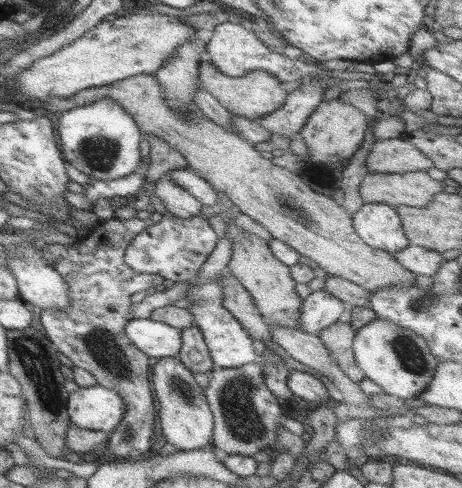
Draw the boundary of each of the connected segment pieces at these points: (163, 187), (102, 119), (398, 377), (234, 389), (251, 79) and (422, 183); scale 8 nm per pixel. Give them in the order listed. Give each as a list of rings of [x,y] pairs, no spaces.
[[[162,176],[155,186],[154,194],[161,200],[166,210],[178,220],[185,221],[201,214],[203,205],[194,196],[188,194],[184,187],[174,184],[170,176]]]
[[[98,99],[88,104],[66,109],[58,114],[58,132],[56,134],[64,160],[74,166],[76,170],[84,172],[92,181],[118,180],[129,176],[141,165],[140,144],[145,139],[133,116],[130,116],[130,113],[127,113],[115,100]]]
[[[381,318],[356,331],[353,355],[358,368],[368,380],[382,388],[384,393],[403,401],[418,397],[433,380],[438,366],[421,336]]]
[[[260,359],[250,364],[238,365],[232,368],[215,368],[212,370],[212,378],[208,387],[203,389],[209,409],[213,414],[212,446],[219,455],[232,456],[238,454],[252,457],[256,452],[270,449],[277,441],[278,427],[281,426],[280,418],[285,414],[280,412],[277,397],[266,386],[265,370]]]
[[[206,61],[199,65],[198,80],[198,89],[209,92],[228,112],[253,121],[258,121],[259,118],[278,110],[285,103],[288,94],[302,83],[302,80],[298,79],[290,83],[283,83],[266,71],[254,71],[234,78],[226,76],[213,64]]]
[[[426,171],[406,172],[398,174],[366,174],[360,184],[359,194],[362,203],[386,204],[390,207],[410,206],[426,208],[430,200],[434,200],[437,192],[444,189],[443,182],[433,180]]]

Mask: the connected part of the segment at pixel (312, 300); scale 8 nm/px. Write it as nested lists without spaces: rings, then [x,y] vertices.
[[[317,291],[302,298],[299,329],[317,335],[323,328],[334,324],[348,309],[338,297],[328,292]]]

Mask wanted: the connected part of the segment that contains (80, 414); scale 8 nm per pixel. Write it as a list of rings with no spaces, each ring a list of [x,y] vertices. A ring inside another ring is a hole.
[[[98,384],[80,387],[69,393],[67,400],[70,423],[105,433],[114,430],[121,423],[125,407],[125,400],[117,392]]]

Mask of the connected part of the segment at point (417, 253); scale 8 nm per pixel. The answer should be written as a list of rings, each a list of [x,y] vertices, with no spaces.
[[[412,244],[393,255],[408,272],[412,272],[415,276],[434,277],[442,263],[446,261],[442,253]]]

